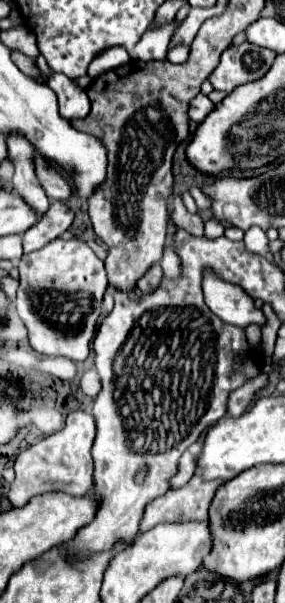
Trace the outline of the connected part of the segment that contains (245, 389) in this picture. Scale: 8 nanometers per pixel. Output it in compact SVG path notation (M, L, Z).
M260 373L258 377L246 381L240 389L232 391L230 397L228 397L228 415L230 415L230 417L240 417L240 415L246 411L246 407L250 405L254 393L260 391L260 389L266 385L266 379L268 379L268 377L266 377L264 373Z

